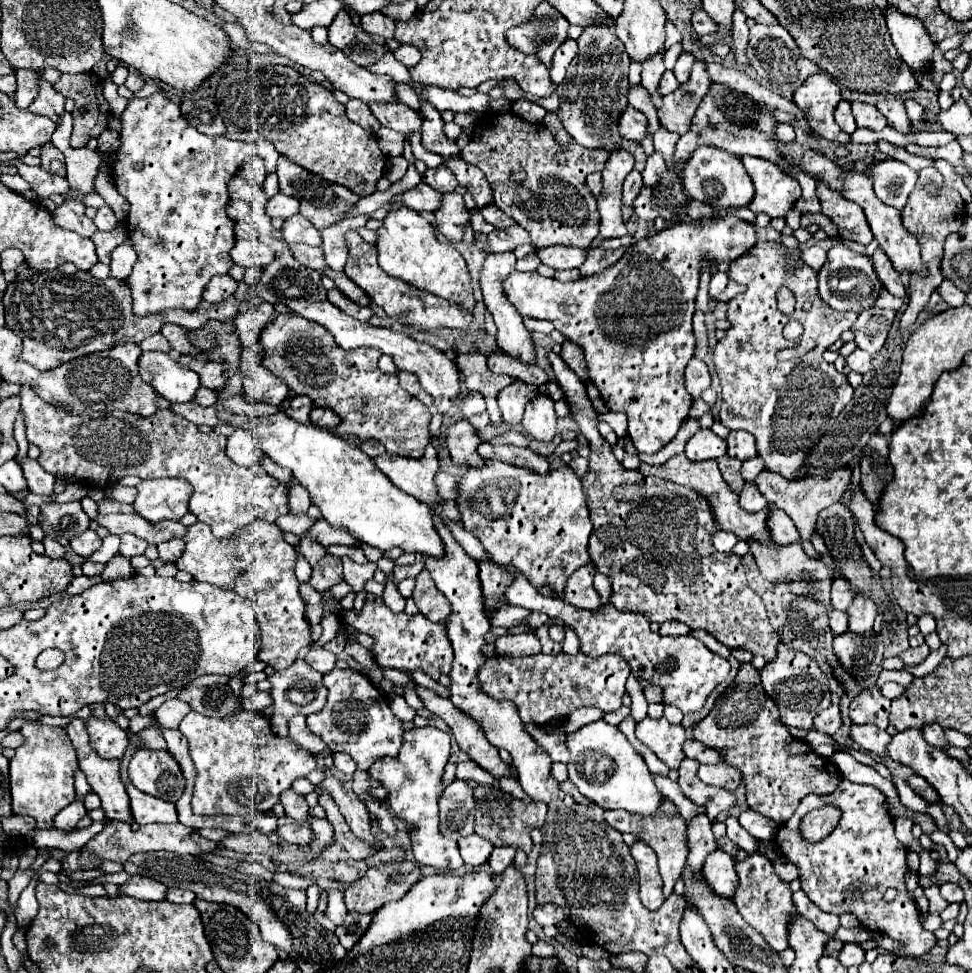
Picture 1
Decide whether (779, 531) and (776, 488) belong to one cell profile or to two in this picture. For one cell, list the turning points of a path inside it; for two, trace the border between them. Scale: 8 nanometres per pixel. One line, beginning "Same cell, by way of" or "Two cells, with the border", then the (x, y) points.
Two cells, with the border (767, 502), (772, 502), (776, 507), (779, 507), (779, 510), (785, 511), (790, 516), (790, 519), (794, 521), (794, 525), (796, 525), (799, 534)

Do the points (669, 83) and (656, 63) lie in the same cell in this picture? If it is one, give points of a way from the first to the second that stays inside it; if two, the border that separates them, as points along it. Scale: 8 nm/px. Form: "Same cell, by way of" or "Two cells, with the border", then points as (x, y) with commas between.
Two cells, with the border (663, 96), (661, 96), (658, 93), (657, 86), (660, 82), (660, 79), (662, 78), (662, 75), (664, 74), (664, 71), (667, 71)

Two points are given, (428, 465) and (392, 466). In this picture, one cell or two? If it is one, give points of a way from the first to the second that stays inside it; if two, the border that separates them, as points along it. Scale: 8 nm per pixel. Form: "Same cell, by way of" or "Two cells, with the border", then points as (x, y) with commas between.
Same cell, by way of (411, 469)

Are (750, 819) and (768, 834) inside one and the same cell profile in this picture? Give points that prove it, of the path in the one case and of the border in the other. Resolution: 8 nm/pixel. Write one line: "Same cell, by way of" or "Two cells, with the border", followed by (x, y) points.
Same cell, by way of (757, 819)

